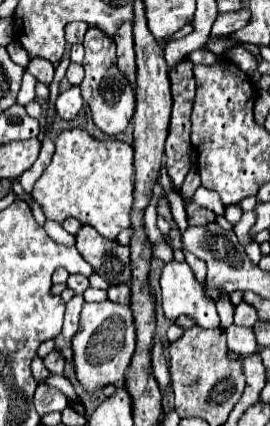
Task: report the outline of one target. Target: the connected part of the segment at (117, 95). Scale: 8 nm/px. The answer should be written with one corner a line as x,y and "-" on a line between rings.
91,26
85,34
83,46
85,46
85,60
83,60
85,78
81,82
81,96
89,104
93,120
99,130
103,130
109,136
121,134
121,132
125,132
125,128
131,122
133,112
135,112
135,88
119,72
113,40
105,32

